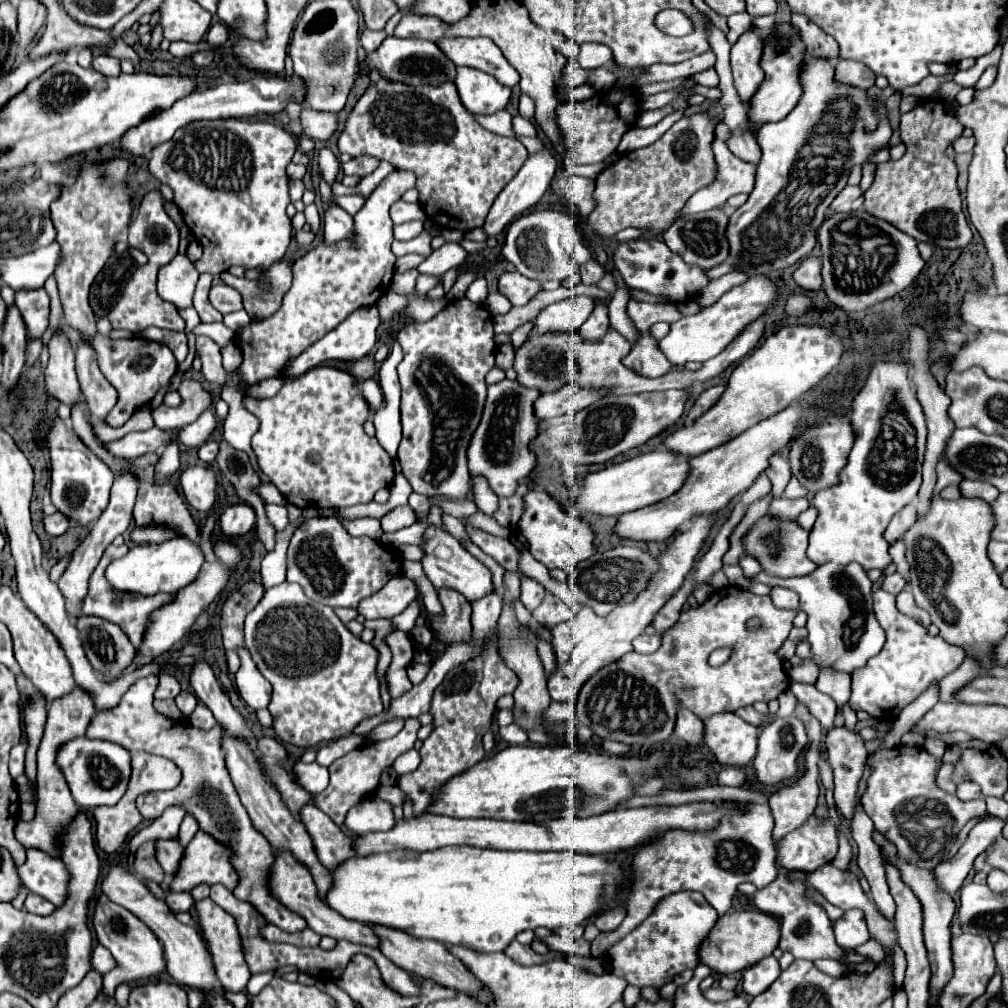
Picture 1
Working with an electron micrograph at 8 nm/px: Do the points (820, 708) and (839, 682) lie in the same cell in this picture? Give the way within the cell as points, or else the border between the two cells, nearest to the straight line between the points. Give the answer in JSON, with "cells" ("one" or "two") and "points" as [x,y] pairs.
{"cells":"two","points":[[815,684],[815,687],[817,687],[819,691],[826,693],[827,695],[829,695],[829,697],[831,697],[831,699],[835,701],[838,710]]}

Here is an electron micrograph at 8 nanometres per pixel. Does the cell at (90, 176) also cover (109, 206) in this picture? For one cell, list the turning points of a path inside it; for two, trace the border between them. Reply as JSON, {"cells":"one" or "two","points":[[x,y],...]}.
{"cells":"one","points":[[98,192]]}

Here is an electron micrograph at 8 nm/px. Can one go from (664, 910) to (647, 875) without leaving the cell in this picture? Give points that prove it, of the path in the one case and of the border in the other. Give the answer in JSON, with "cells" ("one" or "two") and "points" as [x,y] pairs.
{"cells":"two","points":[[619,941],[635,929],[639,923],[642,923],[663,897],[678,893],[679,891],[691,890],[701,892],[705,899],[717,910],[718,916]]}

